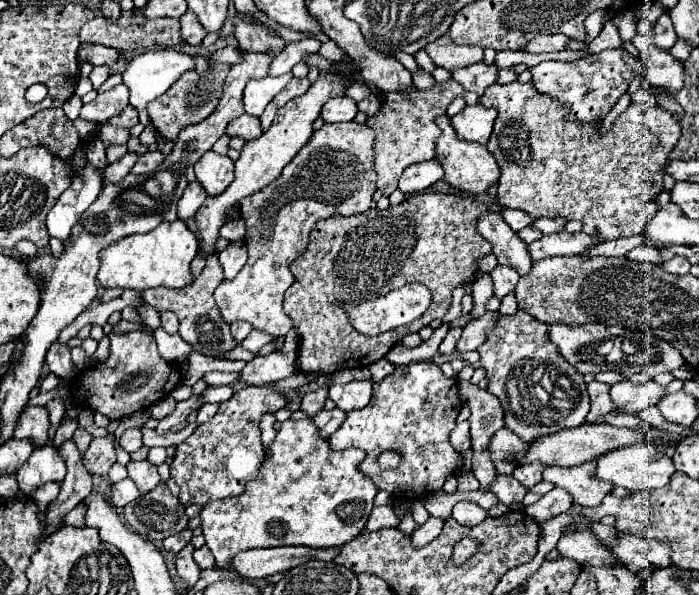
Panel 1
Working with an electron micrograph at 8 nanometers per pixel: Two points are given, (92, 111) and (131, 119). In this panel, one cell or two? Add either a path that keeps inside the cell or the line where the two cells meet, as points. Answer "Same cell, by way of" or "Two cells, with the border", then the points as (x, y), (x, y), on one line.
Two cells, with the border (106, 123), (107, 120), (110, 120), (111, 118), (118, 116), (127, 106), (130, 105)

